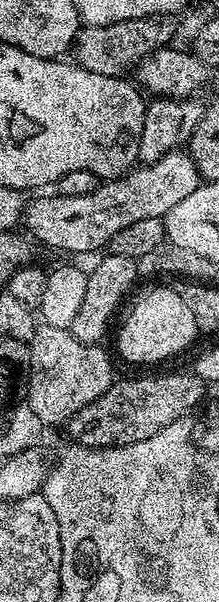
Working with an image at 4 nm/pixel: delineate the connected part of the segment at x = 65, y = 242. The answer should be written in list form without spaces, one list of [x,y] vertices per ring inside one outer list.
[[[179,150],[176,152],[169,152],[168,154],[164,154],[164,158],[160,158],[151,164],[142,164],[141,166],[135,167],[133,170],[127,172],[126,175],[120,176],[116,180],[102,182],[96,190],[92,191],[92,194],[83,194],[79,197],[64,197],[57,194],[51,194],[51,196],[42,196],[46,194],[35,195],[38,197],[36,197],[35,200],[31,199],[26,205],[26,211],[24,213],[24,228],[26,224],[27,230],[25,229],[25,231],[29,233],[29,235],[33,237],[35,241],[38,239],[40,243],[47,244],[48,247],[55,248],[55,250],[58,252],[94,252],[97,250],[97,248],[105,249],[107,245],[109,245],[112,234],[116,234],[120,230],[124,230],[124,226],[132,226],[132,222],[141,222],[143,218],[166,217],[174,206],[179,205],[184,198],[188,197],[188,194],[192,194],[194,191],[196,191],[199,185],[200,177],[198,171],[196,170],[196,166],[192,162],[189,151]]]

